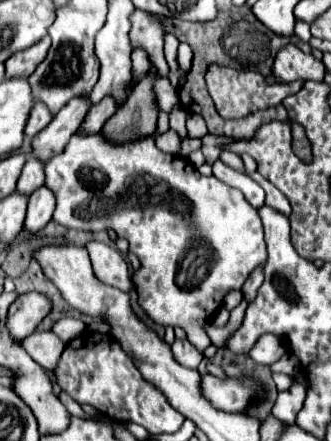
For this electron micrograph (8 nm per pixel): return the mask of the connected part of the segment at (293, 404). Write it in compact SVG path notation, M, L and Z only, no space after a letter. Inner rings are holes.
M293 375L291 377L291 387L287 391L279 391L275 407L273 407L273 415L279 421L293 423L297 419L297 413L303 407L303 401L305 401L305 385Z

